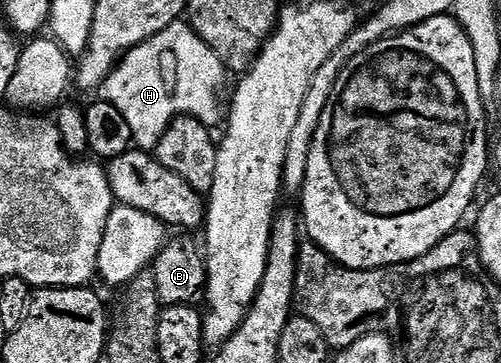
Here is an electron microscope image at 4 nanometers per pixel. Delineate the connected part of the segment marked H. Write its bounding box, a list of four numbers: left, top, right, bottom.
[99,22,227,150]

